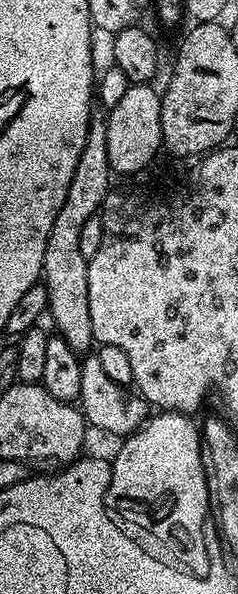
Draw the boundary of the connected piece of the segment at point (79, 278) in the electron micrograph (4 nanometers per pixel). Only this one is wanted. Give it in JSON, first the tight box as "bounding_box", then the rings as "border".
{"bounding_box":[42,117,113,353],"border":[[[100,117],[93,118],[88,126],[86,145],[82,145],[82,157],[78,157],[78,169],[74,169],[74,181],[70,181],[66,201],[62,201],[62,209],[58,209],[54,225],[50,225],[50,237],[46,237],[42,286],[48,290],[47,314],[50,319],[52,315],[55,334],[61,335],[66,345],[77,353],[91,352],[94,347],[90,325],[89,259],[82,257],[82,228],[104,206],[104,198],[113,186],[110,153],[106,153],[107,128],[107,122]]]}

